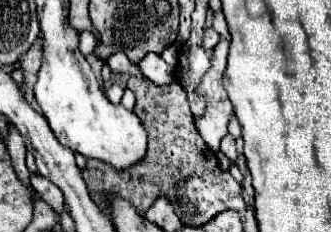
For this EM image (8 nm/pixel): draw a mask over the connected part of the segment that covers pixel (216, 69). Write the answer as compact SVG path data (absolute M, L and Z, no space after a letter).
M222 39L214 51L212 51L212 59L210 59L210 69L204 75L202 83L200 83L200 95L206 97L208 107L204 117L196 119L196 129L200 133L200 137L204 139L204 143L216 153L220 147L220 139L228 133L228 121L232 117L232 103L228 99L226 89L222 87L222 73L226 69L226 57L228 57L228 39Z

